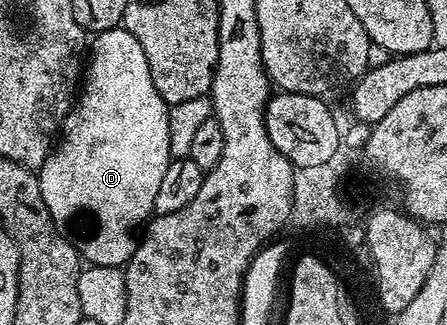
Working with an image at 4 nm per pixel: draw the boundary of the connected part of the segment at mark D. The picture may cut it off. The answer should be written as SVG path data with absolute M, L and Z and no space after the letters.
M121 26L101 32L93 40L96 41L90 44L92 61L86 64L78 107L68 113L62 125L62 135L49 152L46 163L39 168L38 175L42 198L50 214L61 225L72 227L71 235L81 257L97 268L120 270L131 260L136 249L136 227L153 215L158 186L166 175L169 160L173 159L168 121L170 106L162 94L158 94L154 78L150 78L146 54L142 54L142 46L138 46L138 38L134 38L134 34Z

